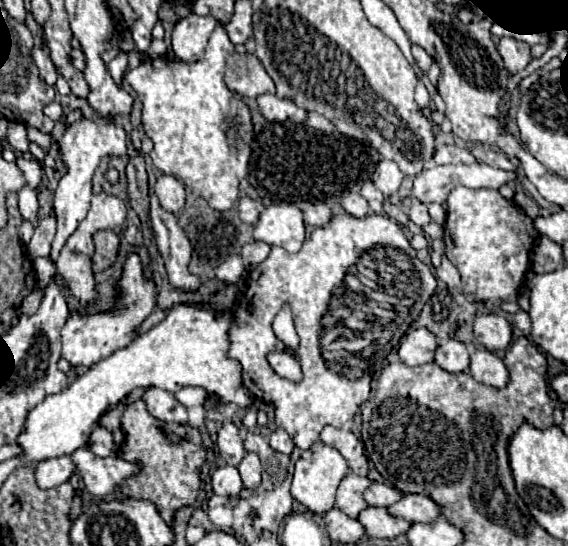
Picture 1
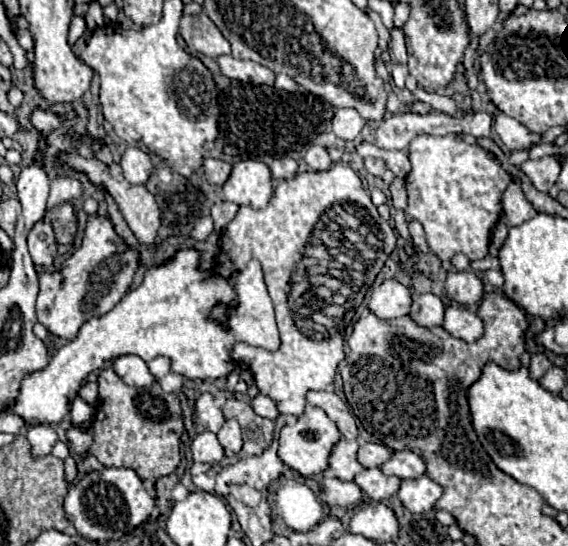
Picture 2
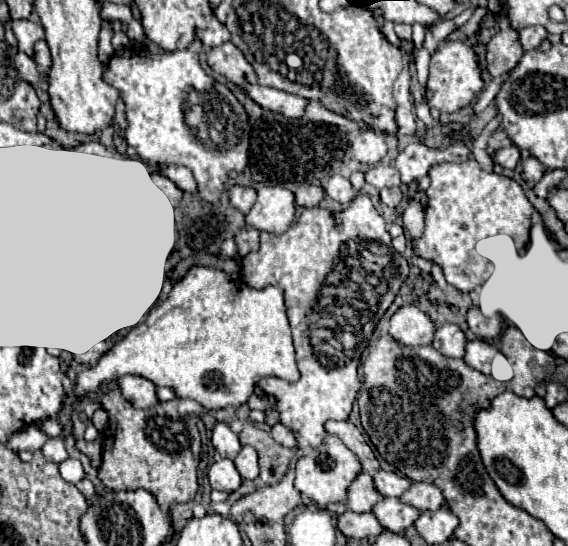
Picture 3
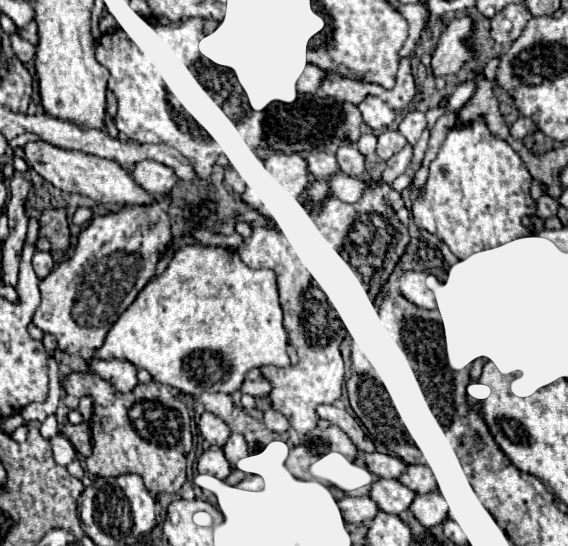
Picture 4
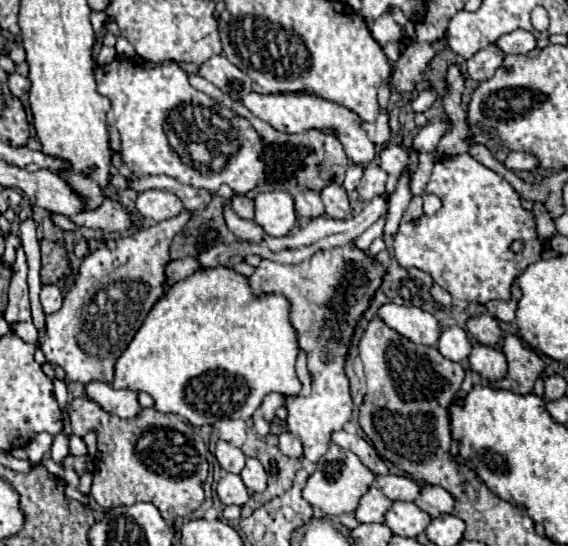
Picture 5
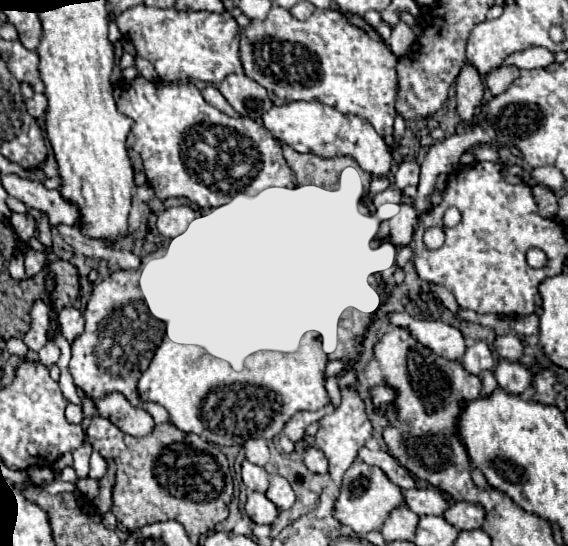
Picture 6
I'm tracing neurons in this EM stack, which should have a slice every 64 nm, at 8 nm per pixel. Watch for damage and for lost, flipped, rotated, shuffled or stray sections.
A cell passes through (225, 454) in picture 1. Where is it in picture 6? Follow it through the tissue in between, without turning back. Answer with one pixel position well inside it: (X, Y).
(256, 479)

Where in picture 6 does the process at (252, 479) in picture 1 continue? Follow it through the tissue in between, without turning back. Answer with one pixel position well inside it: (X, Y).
(281, 493)

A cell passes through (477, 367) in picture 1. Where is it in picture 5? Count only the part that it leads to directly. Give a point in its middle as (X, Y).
(492, 364)

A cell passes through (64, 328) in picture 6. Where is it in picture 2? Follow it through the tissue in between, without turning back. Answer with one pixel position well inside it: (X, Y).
(41, 240)

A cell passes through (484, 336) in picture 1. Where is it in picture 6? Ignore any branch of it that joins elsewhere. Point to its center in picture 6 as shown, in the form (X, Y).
(510, 347)

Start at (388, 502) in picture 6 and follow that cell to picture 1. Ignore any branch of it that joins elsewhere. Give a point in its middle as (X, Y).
(315, 482)

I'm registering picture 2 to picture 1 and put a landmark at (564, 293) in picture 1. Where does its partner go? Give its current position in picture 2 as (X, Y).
(533, 243)

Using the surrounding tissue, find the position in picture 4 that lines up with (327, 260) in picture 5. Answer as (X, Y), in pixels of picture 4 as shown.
(345, 219)

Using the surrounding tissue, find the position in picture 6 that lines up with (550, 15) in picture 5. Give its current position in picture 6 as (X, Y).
(567, 28)

